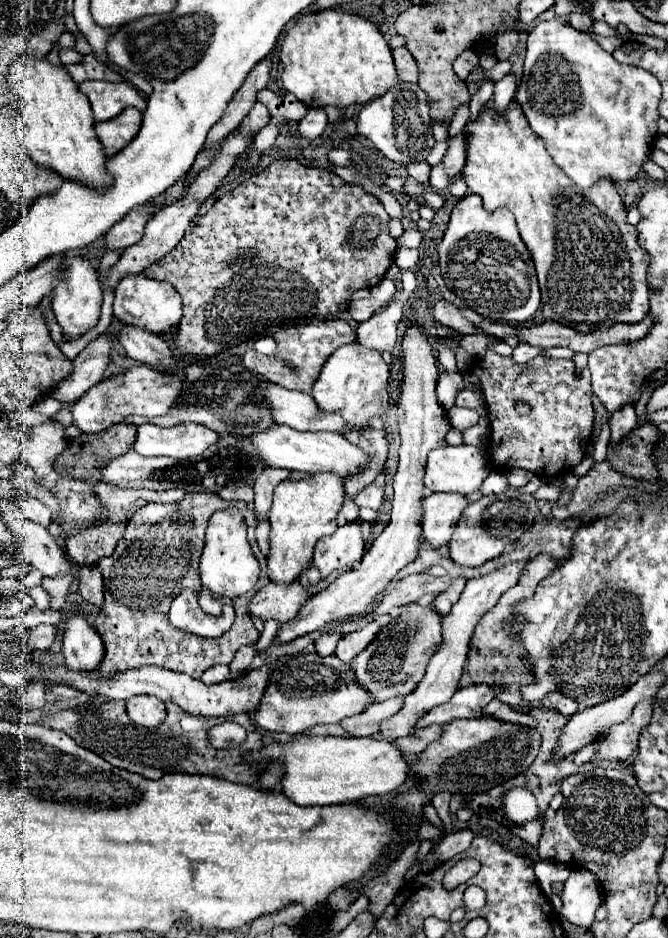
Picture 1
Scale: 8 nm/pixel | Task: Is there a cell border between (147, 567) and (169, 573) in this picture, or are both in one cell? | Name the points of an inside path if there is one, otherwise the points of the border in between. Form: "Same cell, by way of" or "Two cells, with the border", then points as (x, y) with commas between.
Same cell, by way of (157, 573)

